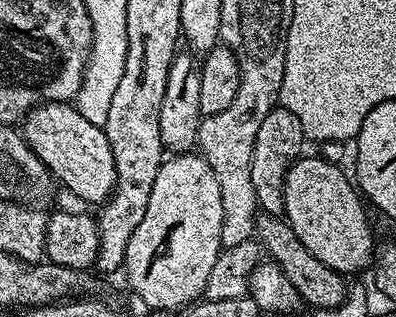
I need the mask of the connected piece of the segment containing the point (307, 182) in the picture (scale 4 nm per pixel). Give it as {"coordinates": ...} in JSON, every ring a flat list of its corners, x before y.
{"coordinates":[[306,154,295,160,286,175,284,219,292,226,296,238,300,238,300,242,304,242,324,266,349,274,361,268,369,269,376,256,376,247,374,232,366,217,367,205,351,177,349,180,342,170,318,154]]}

